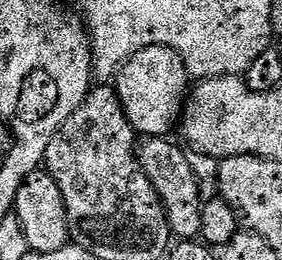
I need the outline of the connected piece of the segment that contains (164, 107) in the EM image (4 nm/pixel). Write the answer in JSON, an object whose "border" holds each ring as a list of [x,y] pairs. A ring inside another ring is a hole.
{"border":[[[150,46],[140,53],[134,54],[117,72],[114,79],[114,88],[118,99],[122,103],[125,115],[134,131],[145,138],[165,138],[170,131],[177,128],[185,110],[185,102],[190,92],[190,78],[187,67],[179,54],[168,46]]]}

